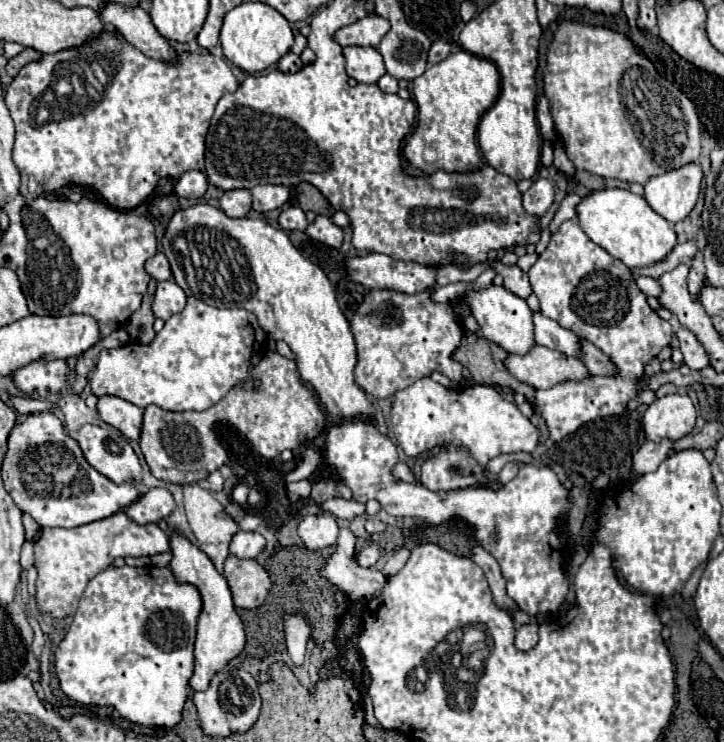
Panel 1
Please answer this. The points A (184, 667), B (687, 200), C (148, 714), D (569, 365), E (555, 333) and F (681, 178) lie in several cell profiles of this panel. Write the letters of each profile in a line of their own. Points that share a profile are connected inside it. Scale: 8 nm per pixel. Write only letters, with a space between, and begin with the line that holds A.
A C
B F
D
E

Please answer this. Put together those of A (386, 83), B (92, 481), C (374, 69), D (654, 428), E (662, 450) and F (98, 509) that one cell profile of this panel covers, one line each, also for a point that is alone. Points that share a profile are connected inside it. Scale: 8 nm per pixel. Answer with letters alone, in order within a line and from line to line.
A
B F
C
D
E

